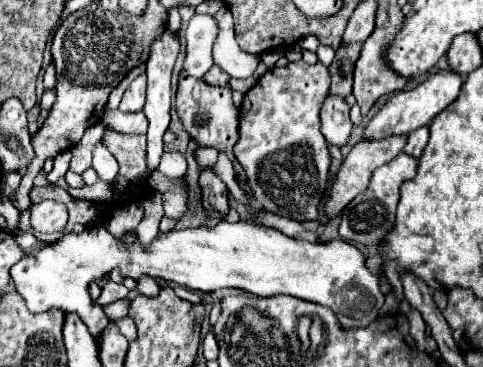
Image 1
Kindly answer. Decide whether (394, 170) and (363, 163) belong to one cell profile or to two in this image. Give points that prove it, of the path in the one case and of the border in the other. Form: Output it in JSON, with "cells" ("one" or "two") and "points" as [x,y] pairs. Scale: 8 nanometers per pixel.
{"cells":"two","points":[[341,214],[342,210],[357,195],[367,190],[373,171],[377,167],[389,163],[399,153],[403,152]]}

